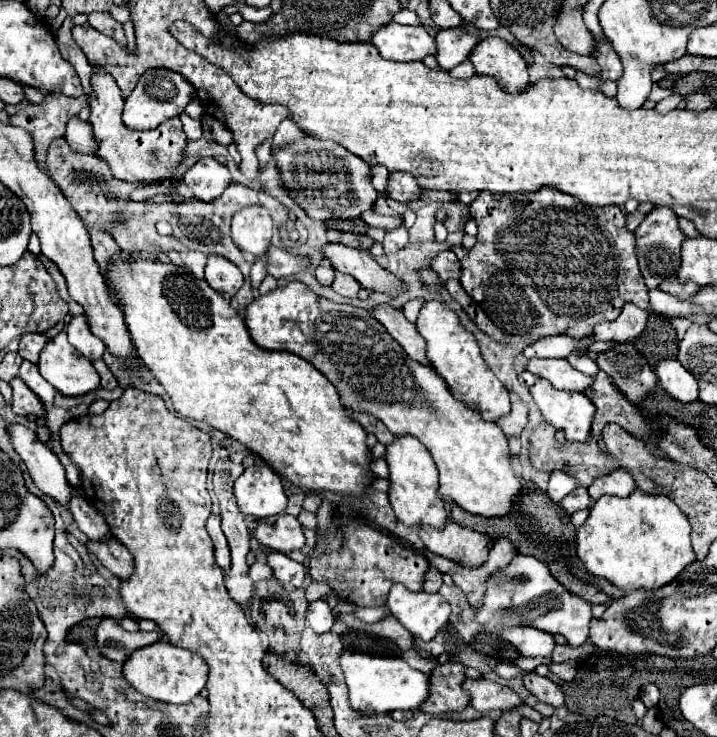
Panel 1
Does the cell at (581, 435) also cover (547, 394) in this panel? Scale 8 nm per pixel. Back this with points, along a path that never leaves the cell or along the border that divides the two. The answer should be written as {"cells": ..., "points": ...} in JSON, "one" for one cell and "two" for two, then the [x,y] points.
{"cells":"one","points":[[576,436],[571,430]]}

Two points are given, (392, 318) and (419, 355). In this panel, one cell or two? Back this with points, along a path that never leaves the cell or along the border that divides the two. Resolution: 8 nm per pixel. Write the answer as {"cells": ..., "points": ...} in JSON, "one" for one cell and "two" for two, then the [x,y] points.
{"cells":"one","points":[[407,340]]}

